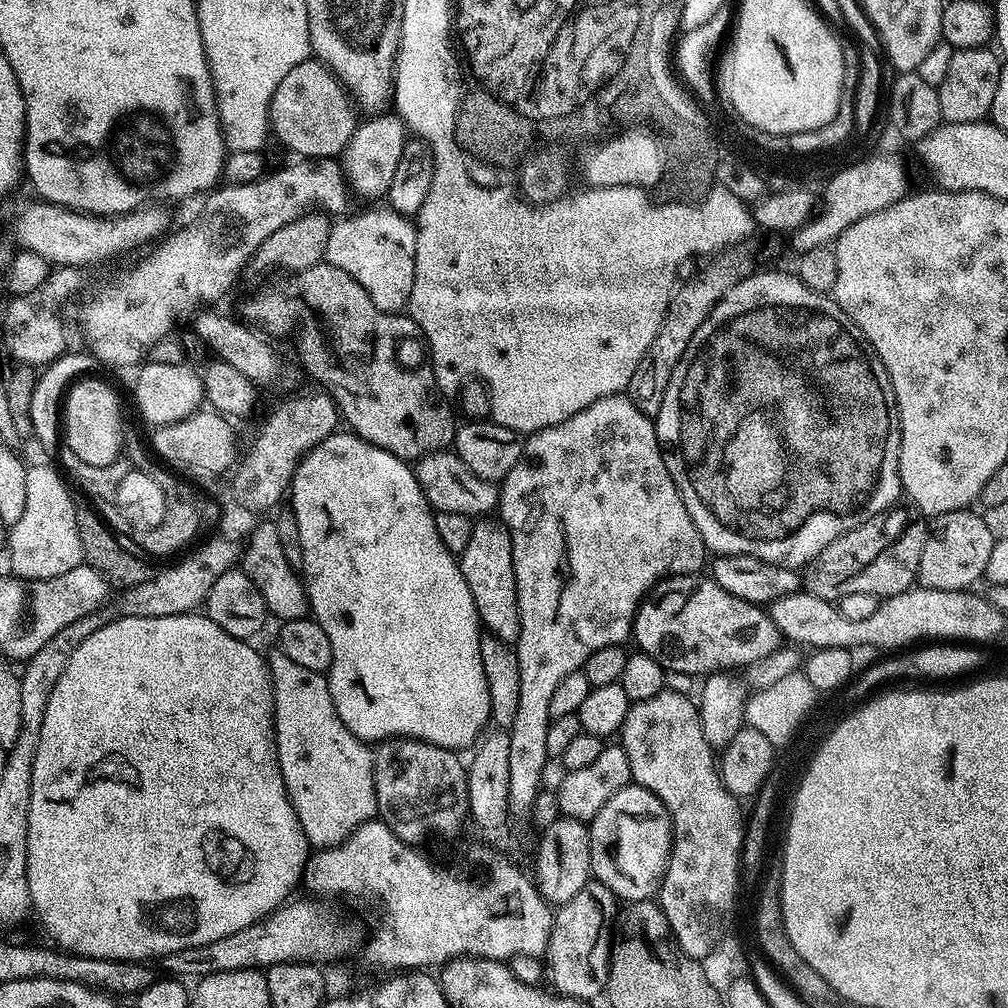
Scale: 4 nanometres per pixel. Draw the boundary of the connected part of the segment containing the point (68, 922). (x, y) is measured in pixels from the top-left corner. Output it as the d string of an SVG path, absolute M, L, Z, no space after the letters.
M185 614L185 615L182 615L182 616L167 616L167 617L166 617L166 618L138 618L138 617L137 617L137 616L120 616L120 617L119 617L119 618L114 618L114 619L113 619L113 620L111 620L111 621L110 621L110 622L109 622L109 623L108 623L108 624L103 624L103 625L102 625L102 627L100 627L100 628L99 628L99 629L98 629L98 630L94 630L94 634L90 634L90 638L86 638L86 642L82 642L82 646L78 646L78 650L74 650L74 654L73 654L73 655L72 655L72 657L71 657L71 658L70 658L70 662L66 662L66 670L62 670L62 678L58 678L58 682L57 682L57 683L56 683L56 685L55 685L55 686L54 686L54 694L50 694L50 702L46 702L46 719L45 719L45 720L43 720L43 722L42 722L42 738L38 738L38 750L37 750L37 751L36 751L36 753L35 753L35 754L34 754L34 774L33 774L33 775L32 775L32 785L31 785L31 786L30 786L30 818L29 818L29 819L28 819L28 853L27 853L27 854L26 854L26 878L27 878L27 879L28 879L28 881L29 881L29 882L30 882L30 898L31 898L31 899L32 899L32 912L33 912L33 913L34 913L34 916L37 916L37 918L38 918L38 919L40 919L40 924L41 924L41 926L42 926L42 927L44 927L44 928L45 928L45 930L46 930L46 931L48 931L48 932L49 932L49 934L50 934L50 935L52 935L52 936L53 936L53 938L54 938L54 939L56 939L56 940L57 940L57 941L55 941L55 943L56 943L56 944L57 944L57 945L59 945L59 947L60 947L60 948L61 948L61 949L63 949L63 951L65 951L65 952L67 952L67 953L69 953L69 954L71 954L71 955L73 955L73 956L89 956L89 957L90 957L90 958L106 958L106 959L107 959L107 960L134 960L134 961L137 961L137 962L152 962L152 961L155 961L155 959L154 959L154 958L155 958L155 956L157 956L157 958L163 958L163 957L165 957L165 956L169 956L169 955L170 955L170 954L174 954L174 953L175 953L175 952L177 952L177 951L178 951L178 950L190 950L190 948L191 948L191 947L192 947L192 946L206 946L206 942L218 942L218 938L227 938L227 936L229 936L229 935L230 935L230 934L238 934L238 930L246 930L246 926L250 926L250 925L251 925L251 924L257 924L257 922L258 922L258 921L260 921L260 920L263 920L263 919L264 919L264 917L265 917L265 916L269 916L269 915L270 915L270 913L271 913L271 912L274 912L274 911L276 911L276 909L277 909L277 908L279 908L279 907L280 907L280 905L281 905L281 904L283 904L283 903L285 903L285 901L287 901L287 900L288 900L288 899L289 899L289 897L291 897L291 896L292 896L292 895L293 895L293 893L292 893L292 894L291 894L291 892L292 892L292 891L294 891L294 890L295 890L295 888L296 888L296 884L297 884L297 888L298 888L298 885L299 885L299 884L300 884L300 883L301 883L301 881L303 881L303 878L304 878L304 867L306 867L306 865L307 865L307 864L308 864L308 861L309 861L309 859L310 859L310 845L309 845L309 842L308 842L308 839L307 839L307 838L306 838L306 834L305 834L305 833L304 833L304 831L303 831L303 830L302 830L302 822L298 822L298 814L294 814L294 806L293 806L293 805L292 805L292 803L291 803L291 802L290 802L290 798L289 798L289 797L288 797L288 791L287 791L287 790L286 790L286 782L285 782L285 781L284 781L284 779L283 779L283 778L282 778L282 770L281 770L281 769L280 769L280 759L279 759L279 758L278 758L278 754L277 754L277 753L276 753L276 711L275 711L275 710L274 710L274 690L273 690L273 689L272 689L272 669L271 669L271 667L270 667L270 664L269 664L269 661L268 661L268 660L267 660L267 659L265 659L265 660L263 660L263 658L262 658L262 657L260 657L260 656L259 656L259 654L258 654L258 653L256 653L256 652L255 652L255 650L254 650L254 649L252 649L252 648L251 648L251 647L252 647L252 646L253 646L253 645L252 645L252 644L251 644L251 643L249 643L249 641L247 641L247 640L239 640L239 639L238 639L238 638L234 638L234 637L233 637L233 636L231 636L231 635L230 635L230 634L226 634L226 630L222 630L222 626L218 626L218 622L214 622L214 621L213 621L213 620L211 620L211 619L210 619L210 617L209 617L209 616L208 616L208 615L206 615L206 614Z

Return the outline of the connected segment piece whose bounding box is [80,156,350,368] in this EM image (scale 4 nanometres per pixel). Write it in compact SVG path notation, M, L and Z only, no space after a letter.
M313 156L293 161L254 182L225 183L217 192L209 191L204 216L190 221L176 233L165 235L149 256L118 273L113 280L98 285L85 298L80 308L80 328L92 343L91 351L101 365L113 364L116 368L139 365L155 344L173 335L175 324L182 323L187 316L195 317L205 306L222 299L239 278L240 271L253 263L262 242L274 230L282 230L286 222L292 222L307 210L323 210L328 214L349 211L350 189L333 157Z

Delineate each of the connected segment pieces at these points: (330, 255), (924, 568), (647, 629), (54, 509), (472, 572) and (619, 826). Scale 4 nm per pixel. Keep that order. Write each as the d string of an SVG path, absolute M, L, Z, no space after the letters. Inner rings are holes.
M389 208L368 210L351 216L333 223L324 256L325 263L350 274L383 312L403 311L414 280L414 254L417 252L415 225Z
M961 510L947 512L941 516L931 517L928 526L926 546L922 546L919 583L934 590L963 592L973 587L976 579L988 571L990 554L997 537L992 536L992 528L979 516L979 511Z
M708 574L670 576L660 581L640 603L636 620L632 623L632 636L636 640L635 647L650 654L650 658L654 658L654 662L658 662L665 673L681 672L685 678L728 674L733 671L731 668L743 670L758 662L758 658L774 654L776 648L782 644L780 631L774 626L771 615L761 605L734 598L734 594L726 594L726 590L722 590L722 586L718 586L718 582L714 582Z
M34 463L29 467L26 474L26 510L22 510L22 518L18 518L18 522L10 525L6 545L8 564L12 567L9 569L11 575L25 582L49 580L84 563L82 538L78 538L76 525L76 504L64 485L61 469L56 468Z
M499 518L477 519L470 530L470 543L464 552L459 553L458 559L462 578L466 578L466 586L470 586L470 598L474 598L481 625L502 642L515 645L520 636L520 611L514 574L512 535L508 533L504 521Z
M627 784L590 822L588 830L590 838L590 862L592 876L605 884L620 902L633 900L651 900L660 891L660 883L668 869L668 859L672 853L672 820L663 802L650 790L640 784Z

